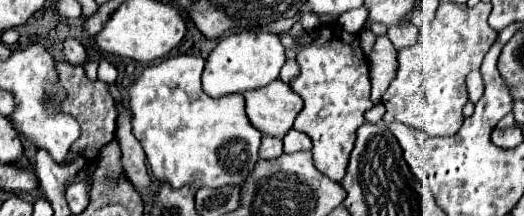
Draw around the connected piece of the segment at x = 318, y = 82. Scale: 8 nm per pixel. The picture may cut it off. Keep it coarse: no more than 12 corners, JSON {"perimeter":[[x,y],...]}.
{"perimeter":[[320,25],[296,47],[294,129],[340,183],[370,101],[360,39]]}

